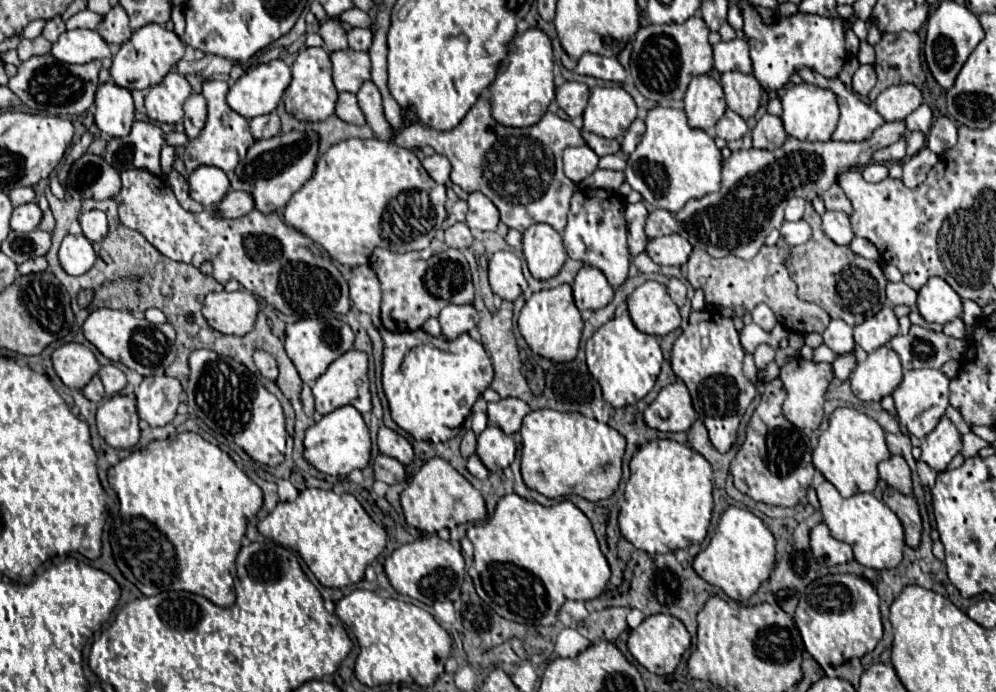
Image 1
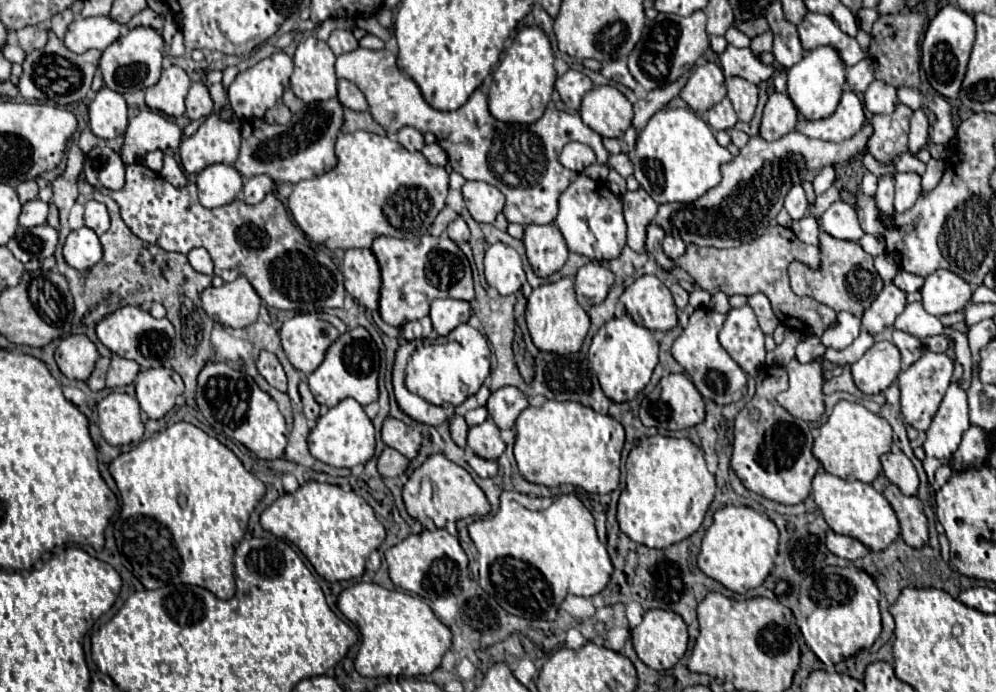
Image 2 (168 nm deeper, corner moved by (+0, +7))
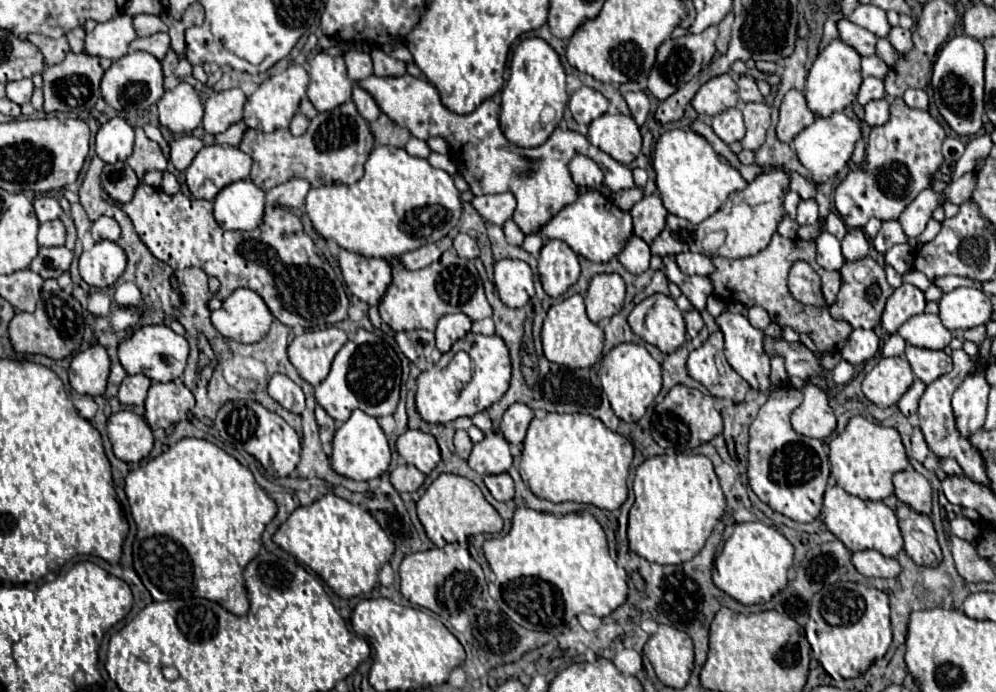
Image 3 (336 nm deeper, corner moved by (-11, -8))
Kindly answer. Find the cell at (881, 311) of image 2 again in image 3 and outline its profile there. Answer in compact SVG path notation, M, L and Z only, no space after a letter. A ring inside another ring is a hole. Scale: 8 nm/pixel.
M904 282L894 290L890 300L886 302L886 310L882 314L882 330L886 334L894 334L910 316L922 314L924 306L926 306L924 292Z

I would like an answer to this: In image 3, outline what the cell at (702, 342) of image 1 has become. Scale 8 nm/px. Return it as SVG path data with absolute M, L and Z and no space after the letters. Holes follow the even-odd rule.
M722 332L710 334L700 348L690 352L688 374L716 398L742 402L750 390L750 384L738 376L724 358Z

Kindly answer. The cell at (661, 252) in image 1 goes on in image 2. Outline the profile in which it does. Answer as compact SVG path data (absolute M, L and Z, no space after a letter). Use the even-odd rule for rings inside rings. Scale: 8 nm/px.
M667 235L667 237L663 239L663 251L665 251L665 255L667 255L671 261L675 261L677 257L681 257L681 255L685 253L685 243L683 243L681 239L675 239L675 237Z

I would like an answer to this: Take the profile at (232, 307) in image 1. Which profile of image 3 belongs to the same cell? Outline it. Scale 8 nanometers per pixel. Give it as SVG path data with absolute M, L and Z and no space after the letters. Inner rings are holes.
M238 288L222 302L220 310L212 312L214 328L222 336L242 344L260 342L268 334L272 320L274 316L266 302L248 288Z

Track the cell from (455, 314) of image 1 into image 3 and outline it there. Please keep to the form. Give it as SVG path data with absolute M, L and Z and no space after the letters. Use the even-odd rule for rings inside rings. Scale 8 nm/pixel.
M450 314L442 316L442 320L436 326L436 348L440 352L448 352L456 340L466 336L472 328L472 322L468 316L462 314Z

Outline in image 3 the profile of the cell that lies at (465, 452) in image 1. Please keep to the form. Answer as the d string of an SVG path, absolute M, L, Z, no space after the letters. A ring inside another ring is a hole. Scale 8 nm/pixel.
M456 430L456 436L454 436L454 448L456 448L456 454L460 458L468 458L470 452L472 452L472 442L468 438L468 434L464 430Z

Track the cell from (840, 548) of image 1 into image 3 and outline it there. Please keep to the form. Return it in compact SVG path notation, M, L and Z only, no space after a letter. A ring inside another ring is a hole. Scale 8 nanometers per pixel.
M876 550L854 552L852 564L862 576L868 576L868 578L894 578L902 572L902 566L896 558L886 558Z

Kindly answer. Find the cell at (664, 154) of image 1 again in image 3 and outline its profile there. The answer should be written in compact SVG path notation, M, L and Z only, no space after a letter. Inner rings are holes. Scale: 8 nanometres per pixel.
M692 130L664 132L656 142L652 164L656 170L656 186L660 190L664 208L670 214L694 224L712 216L732 192L742 190L748 184L728 162L720 162L720 156L714 152L714 148Z

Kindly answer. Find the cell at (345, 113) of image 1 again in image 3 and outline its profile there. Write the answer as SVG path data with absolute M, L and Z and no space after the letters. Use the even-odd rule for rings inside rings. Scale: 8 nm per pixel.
M354 84L352 100L354 100L358 112L360 112L368 122L374 122L374 120L380 116L380 108L378 108L376 100L372 98L372 94L368 94L368 92L366 92L364 88L360 88L358 84Z

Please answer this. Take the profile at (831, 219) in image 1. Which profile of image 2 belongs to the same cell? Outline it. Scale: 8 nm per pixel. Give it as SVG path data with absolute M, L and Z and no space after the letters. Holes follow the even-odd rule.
M835 201L823 215L821 215L821 227L837 239L847 241L859 241L863 237L863 229L859 227L855 209L845 201Z

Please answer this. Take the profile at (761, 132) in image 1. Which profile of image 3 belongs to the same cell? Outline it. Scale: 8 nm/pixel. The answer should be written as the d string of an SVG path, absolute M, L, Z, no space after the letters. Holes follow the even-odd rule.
M800 90L786 92L782 104L780 104L780 120L776 126L776 134L782 142L792 142L798 132L802 132L806 126L814 122L814 112L810 112L806 98Z

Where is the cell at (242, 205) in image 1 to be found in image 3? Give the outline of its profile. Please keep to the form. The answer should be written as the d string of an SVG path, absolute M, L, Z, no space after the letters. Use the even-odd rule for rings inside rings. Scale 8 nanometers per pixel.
M294 178L288 180L276 188L272 188L270 192L266 192L266 200L268 206L288 206L288 208L300 208L300 204L304 204L306 194L310 190L310 182L302 180L302 178Z

